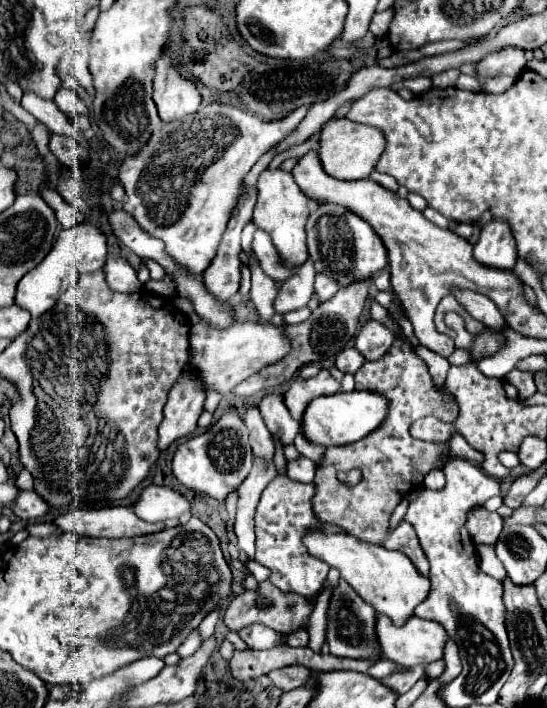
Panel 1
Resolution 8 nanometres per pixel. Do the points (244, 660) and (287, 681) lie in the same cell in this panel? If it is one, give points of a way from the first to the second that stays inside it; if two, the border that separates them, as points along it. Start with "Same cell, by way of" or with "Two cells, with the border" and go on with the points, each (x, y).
Two cells, with the border (267, 675), (268, 673), (270, 673), (270, 671), (273, 671), (274, 669), (281, 669), (290, 665), (304, 666), (307, 667), (311, 672)

